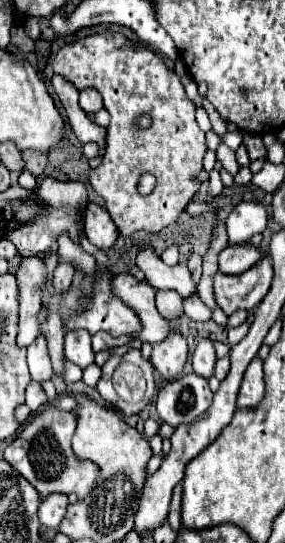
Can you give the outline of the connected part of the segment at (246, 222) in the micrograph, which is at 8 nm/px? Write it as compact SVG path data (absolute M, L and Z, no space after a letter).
M253 199L253 201L241 201L235 205L231 215L227 217L227 233L229 233L229 243L241 245L249 243L249 239L255 233L263 233L267 227L269 215L267 207Z

